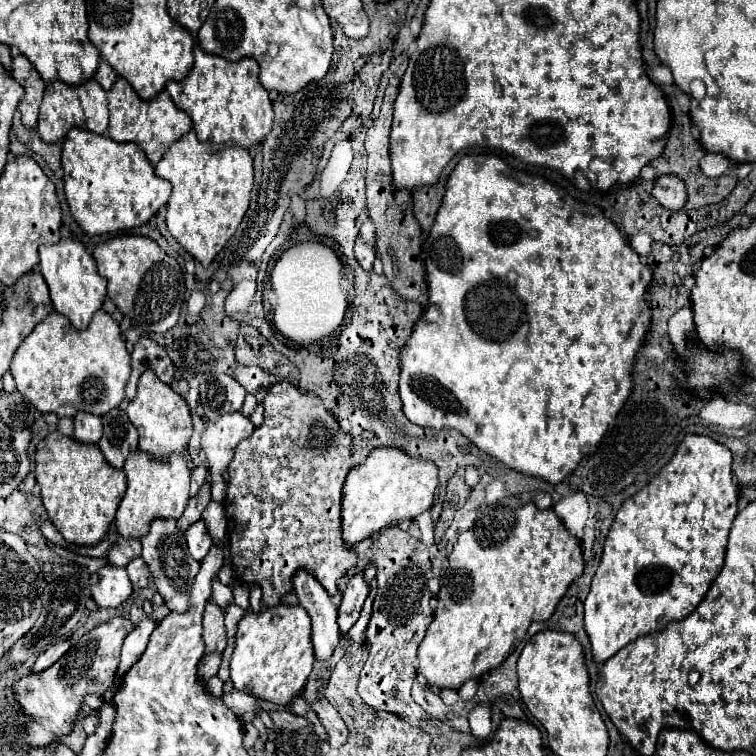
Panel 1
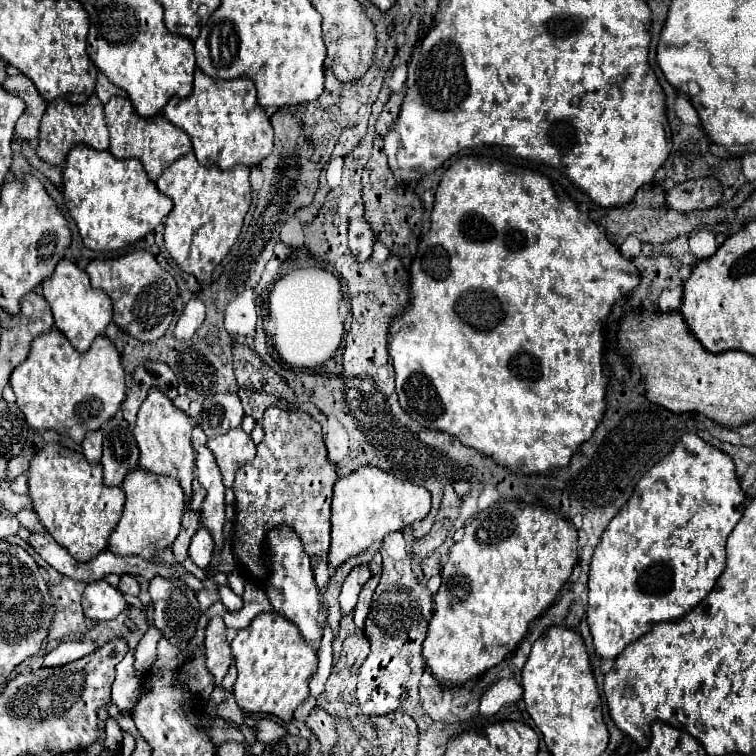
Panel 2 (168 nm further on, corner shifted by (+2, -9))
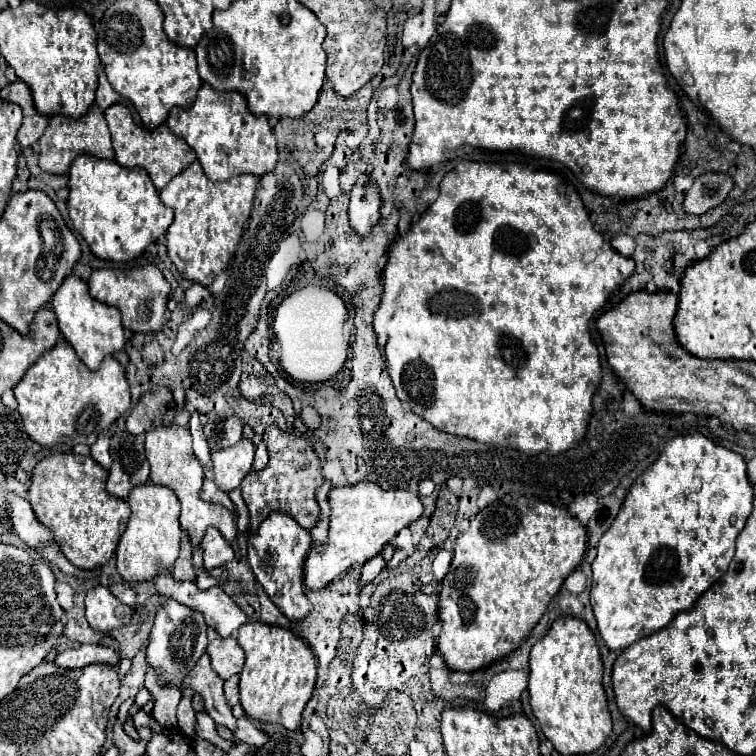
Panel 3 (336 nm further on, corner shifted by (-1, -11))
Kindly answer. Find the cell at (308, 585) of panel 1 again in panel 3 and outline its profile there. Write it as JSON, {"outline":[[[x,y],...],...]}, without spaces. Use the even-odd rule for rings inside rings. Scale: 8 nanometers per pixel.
{"outline":[[[270,512],[268,518],[258,526],[258,530],[248,538],[248,564],[268,598],[290,622],[298,622],[302,620],[302,616],[306,616],[306,612],[310,612],[302,584],[302,564],[308,556],[310,544],[310,532],[286,512]]]}

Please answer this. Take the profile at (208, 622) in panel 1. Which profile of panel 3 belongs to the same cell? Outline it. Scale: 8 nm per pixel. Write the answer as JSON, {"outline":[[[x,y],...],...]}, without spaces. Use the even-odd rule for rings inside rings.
{"outline":[[[214,628],[207,629],[208,646],[206,654],[212,662],[212,670],[222,678],[228,680],[240,674],[244,666],[244,650],[238,646],[234,638],[220,638]]]}

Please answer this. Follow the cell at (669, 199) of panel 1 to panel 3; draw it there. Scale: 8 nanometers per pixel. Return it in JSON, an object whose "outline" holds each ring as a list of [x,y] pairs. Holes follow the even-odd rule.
{"outline":[[[702,174],[694,180],[694,186],[686,192],[684,210],[688,214],[704,214],[726,200],[730,190],[734,188],[734,180],[728,174]]]}

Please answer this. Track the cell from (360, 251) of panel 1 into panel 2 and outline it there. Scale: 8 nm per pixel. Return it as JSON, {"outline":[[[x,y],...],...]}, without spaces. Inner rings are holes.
{"outline":[[[365,218],[351,220],[351,226],[349,226],[349,248],[351,248],[351,252],[353,252],[357,262],[369,260],[373,244],[375,244],[375,238],[373,238],[371,228],[367,226]]]}

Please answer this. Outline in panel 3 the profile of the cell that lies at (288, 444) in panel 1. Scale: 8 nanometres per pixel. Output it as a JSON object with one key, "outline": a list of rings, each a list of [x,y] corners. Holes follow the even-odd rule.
{"outline":[[[274,424],[270,428],[266,428],[262,442],[266,444],[270,462],[264,470],[248,474],[240,486],[244,502],[250,510],[250,530],[254,532],[260,526],[260,522],[274,510],[282,510],[282,512],[290,514],[302,528],[310,530],[320,516],[320,508],[318,508],[314,494],[320,488],[320,484],[324,482],[324,478],[320,474],[322,462],[318,460],[318,456],[312,450],[312,444],[306,438],[288,434]]]}

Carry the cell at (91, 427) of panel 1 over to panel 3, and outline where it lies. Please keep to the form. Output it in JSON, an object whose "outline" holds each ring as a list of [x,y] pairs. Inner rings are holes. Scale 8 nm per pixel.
{"outline":[[[102,430],[98,440],[92,444],[92,458],[102,464],[106,470],[112,466],[112,458],[110,458],[110,452],[108,452],[108,446],[110,446],[110,432],[108,430]]]}

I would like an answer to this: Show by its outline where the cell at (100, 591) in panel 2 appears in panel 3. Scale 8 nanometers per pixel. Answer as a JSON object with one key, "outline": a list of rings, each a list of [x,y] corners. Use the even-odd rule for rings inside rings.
{"outline":[[[96,586],[86,594],[86,618],[96,632],[112,632],[130,622],[134,608],[122,604],[106,586]]]}

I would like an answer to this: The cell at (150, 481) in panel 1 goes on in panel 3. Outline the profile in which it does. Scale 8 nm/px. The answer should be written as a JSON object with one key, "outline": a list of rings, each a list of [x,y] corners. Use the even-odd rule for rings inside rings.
{"outline":[[[150,482],[134,488],[128,496],[128,504],[132,508],[132,516],[116,550],[116,566],[126,582],[148,582],[158,574],[168,572],[178,556],[182,538],[182,528],[178,524],[178,498],[170,488]]]}

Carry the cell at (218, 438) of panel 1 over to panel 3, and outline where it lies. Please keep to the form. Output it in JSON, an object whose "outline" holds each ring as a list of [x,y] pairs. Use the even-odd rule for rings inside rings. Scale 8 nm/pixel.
{"outline":[[[242,438],[234,446],[212,452],[214,482],[218,484],[220,490],[232,492],[250,472],[252,462],[254,462],[254,446],[248,438]]]}

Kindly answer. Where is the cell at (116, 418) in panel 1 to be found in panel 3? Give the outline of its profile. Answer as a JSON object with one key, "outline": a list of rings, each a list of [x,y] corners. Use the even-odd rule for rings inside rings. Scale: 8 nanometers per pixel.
{"outline":[[[126,430],[116,432],[112,436],[110,456],[114,462],[106,482],[106,490],[116,498],[126,500],[130,490],[146,484],[150,476],[150,466],[144,456],[144,440],[130,436]]]}

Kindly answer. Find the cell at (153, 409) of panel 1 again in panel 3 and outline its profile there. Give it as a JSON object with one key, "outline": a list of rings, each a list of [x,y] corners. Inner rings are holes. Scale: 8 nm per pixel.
{"outline":[[[170,424],[170,426],[154,426],[146,434],[146,458],[150,462],[150,480],[154,484],[162,484],[174,490],[174,494],[180,500],[182,512],[180,512],[180,526],[188,534],[188,540],[192,546],[198,546],[202,542],[202,536],[208,526],[214,526],[222,532],[224,538],[236,538],[238,528],[234,522],[234,514],[226,510],[224,506],[216,506],[210,502],[204,502],[200,498],[202,482],[204,482],[204,466],[198,462],[198,458],[192,452],[192,436],[188,428]]]}

